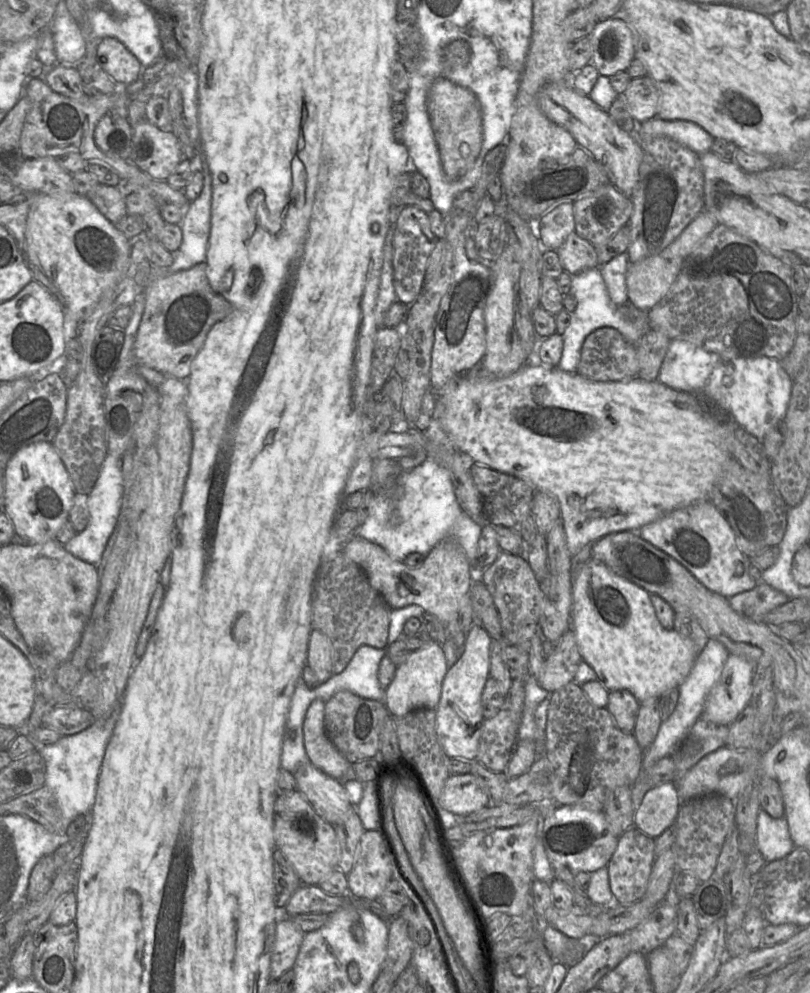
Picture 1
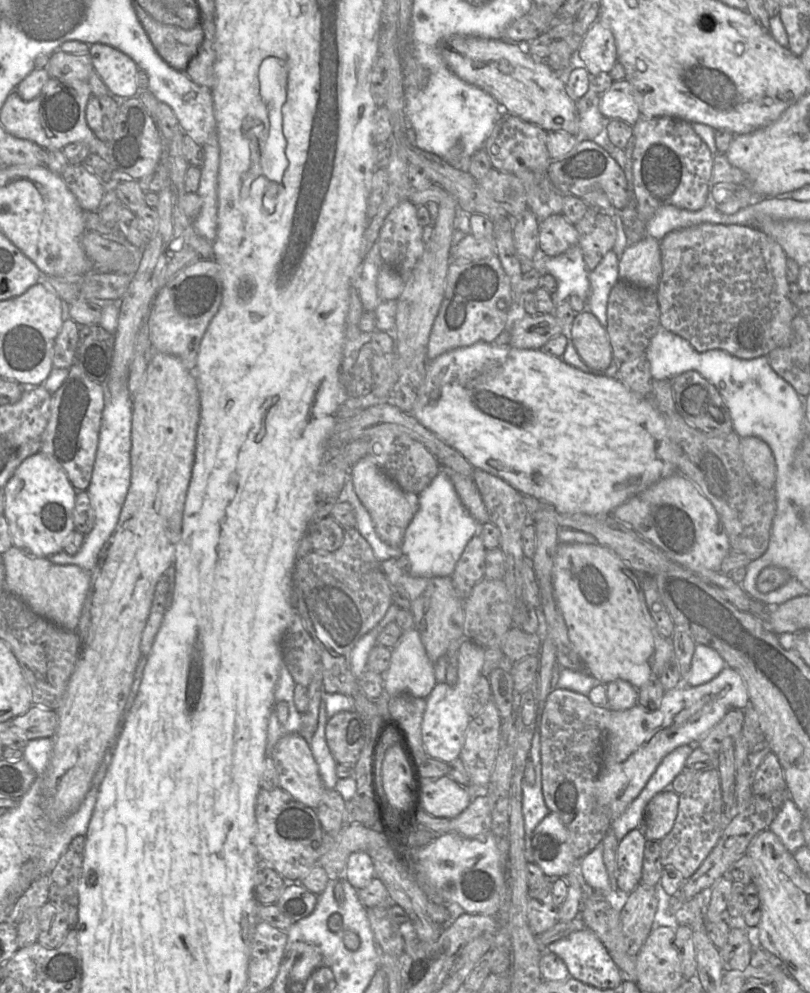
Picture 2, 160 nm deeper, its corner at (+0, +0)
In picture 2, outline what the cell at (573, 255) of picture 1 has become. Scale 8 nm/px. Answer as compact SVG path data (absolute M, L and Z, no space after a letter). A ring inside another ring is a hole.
M553 214L539 222L539 249L545 255L560 255L578 242L575 225L563 214Z

